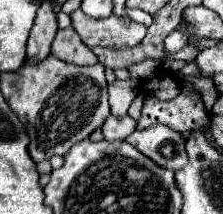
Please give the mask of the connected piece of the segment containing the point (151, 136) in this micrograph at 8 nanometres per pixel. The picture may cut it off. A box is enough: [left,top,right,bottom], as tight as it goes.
[127,125,187,171]

